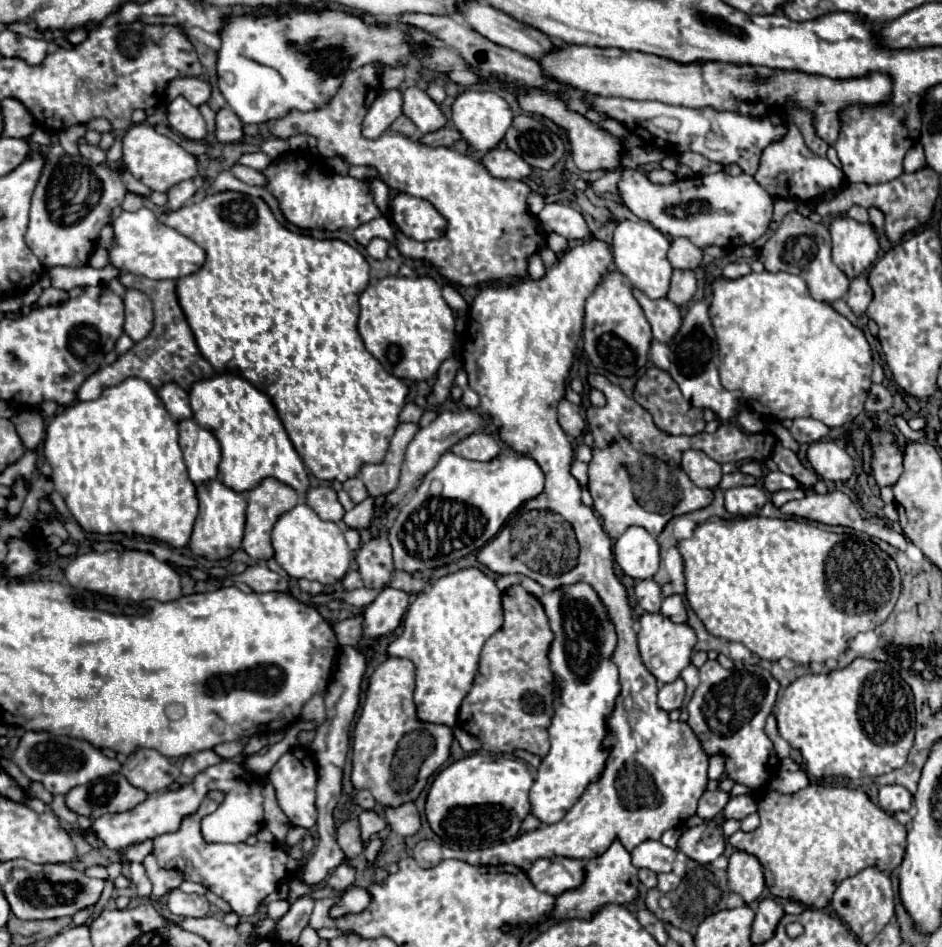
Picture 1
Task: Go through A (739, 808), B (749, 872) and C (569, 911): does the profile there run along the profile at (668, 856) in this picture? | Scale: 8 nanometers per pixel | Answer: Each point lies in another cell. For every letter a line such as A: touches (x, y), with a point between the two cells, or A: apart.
A: apart
B: apart
C: touches (631, 861)

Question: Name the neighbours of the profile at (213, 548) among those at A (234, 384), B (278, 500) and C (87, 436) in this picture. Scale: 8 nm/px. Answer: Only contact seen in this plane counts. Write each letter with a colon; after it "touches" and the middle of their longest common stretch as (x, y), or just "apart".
A: touches (230, 487)
B: touches (244, 520)
C: touches (196, 515)

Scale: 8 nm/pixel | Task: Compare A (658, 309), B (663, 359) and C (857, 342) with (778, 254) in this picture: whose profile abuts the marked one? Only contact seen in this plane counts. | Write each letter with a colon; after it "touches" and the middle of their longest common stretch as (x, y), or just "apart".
A: apart
B: apart
C: touches (802, 278)

